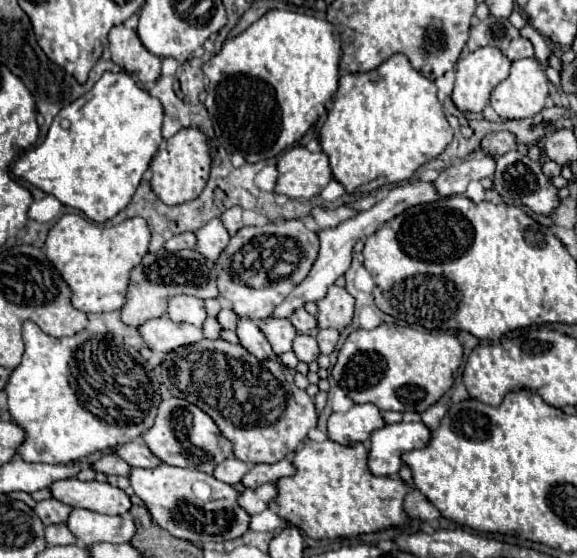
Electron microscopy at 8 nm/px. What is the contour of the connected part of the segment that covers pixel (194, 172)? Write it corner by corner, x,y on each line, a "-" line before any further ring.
183,128
175,136
165,140
165,144
155,154
151,162
151,188
165,204
183,204
197,198
203,192
209,180
209,170
211,156
205,134
199,128

